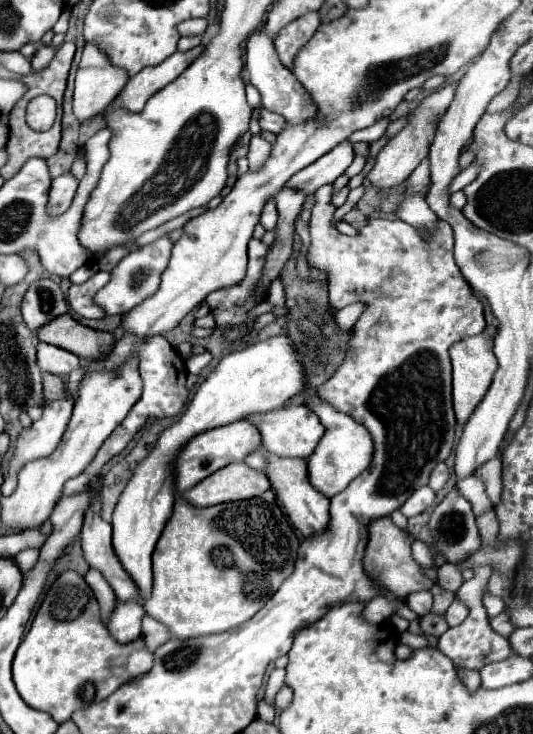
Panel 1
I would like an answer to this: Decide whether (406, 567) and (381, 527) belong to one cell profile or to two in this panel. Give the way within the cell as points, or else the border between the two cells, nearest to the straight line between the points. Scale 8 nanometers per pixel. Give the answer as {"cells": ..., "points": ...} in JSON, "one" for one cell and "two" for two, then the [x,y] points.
{"cells":"one","points":[[394,547]]}

